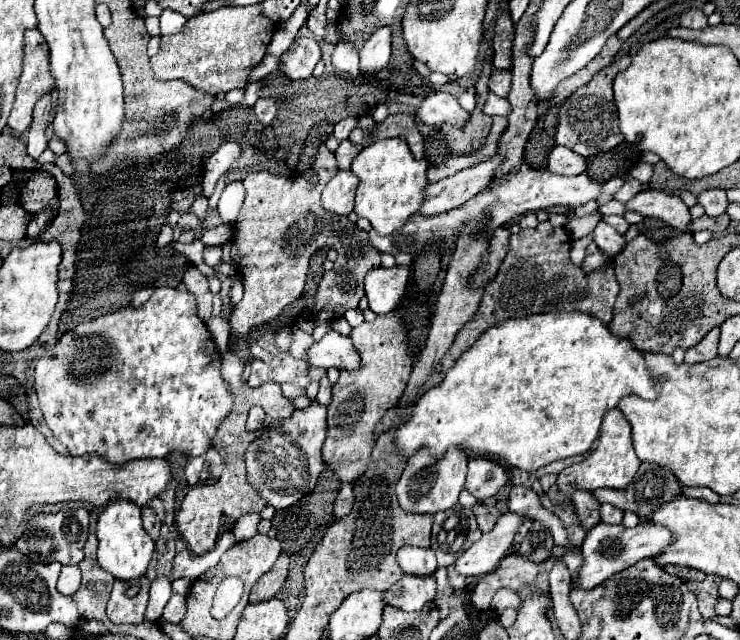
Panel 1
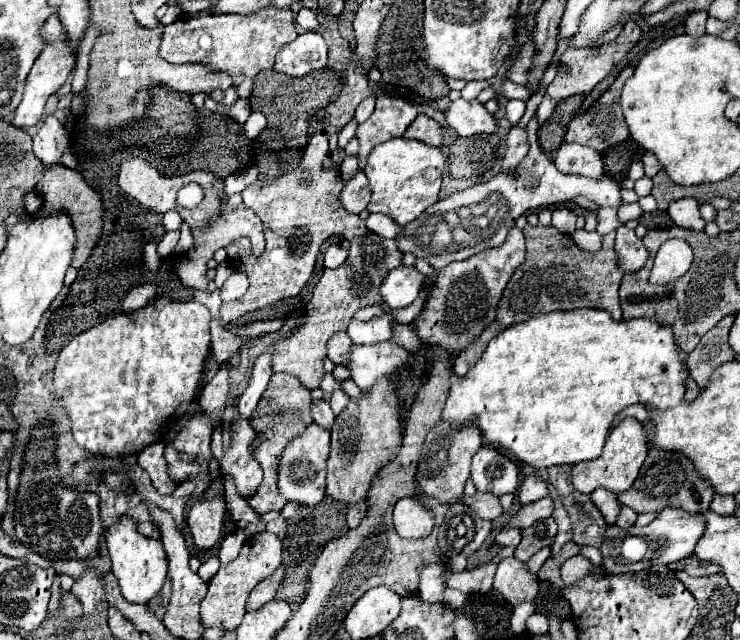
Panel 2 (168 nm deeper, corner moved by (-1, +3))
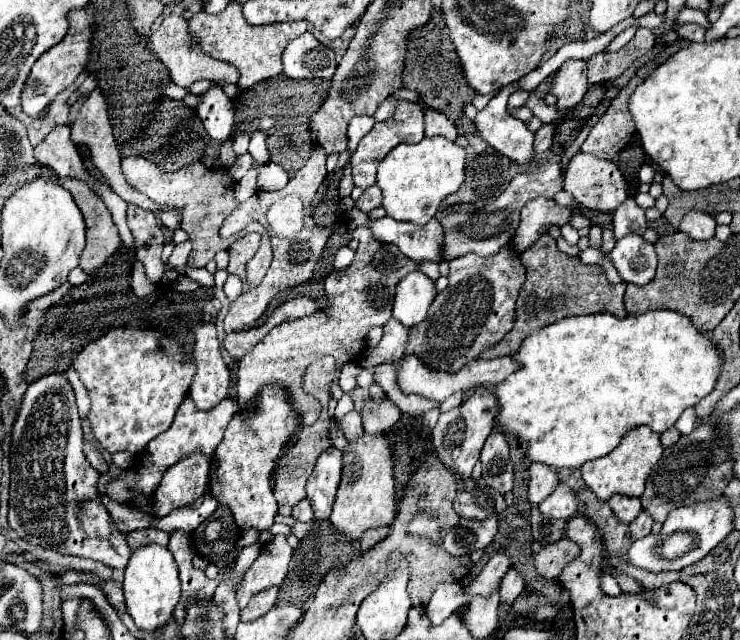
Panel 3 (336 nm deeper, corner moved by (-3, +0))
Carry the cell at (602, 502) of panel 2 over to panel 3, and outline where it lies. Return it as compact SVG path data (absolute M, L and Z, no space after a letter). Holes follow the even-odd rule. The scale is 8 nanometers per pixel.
M612 496L608 500L608 504L612 506L614 514L618 516L618 520L630 524L640 512L642 512L642 504L638 498L630 498L630 496Z

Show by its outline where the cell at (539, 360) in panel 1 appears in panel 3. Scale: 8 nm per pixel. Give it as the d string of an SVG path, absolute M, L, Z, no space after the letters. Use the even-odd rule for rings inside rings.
M650 310L646 314L626 316L622 320L612 316L612 314L592 314L592 316L564 318L560 322L550 324L548 328L532 332L524 340L520 352L516 352L514 356L518 358L522 368L518 372L514 372L512 376L508 376L502 384L494 386L494 392L496 392L498 402L500 402L498 424L520 438L528 460L542 462L542 464L548 464L552 468L580 468L584 462L596 460L596 458L600 458L604 454L610 454L620 444L622 436L626 436L630 430L634 430L638 426L650 426L658 434L666 432L668 428L672 428L676 424L676 420L680 418L680 414L686 408L698 404L700 398L704 398L704 396L708 396L712 392L712 388L716 386L716 380L720 376L720 366L724 364L724 354L718 352L716 344L712 344L710 334L704 332L704 330L698 330L692 324L690 318L686 318L682 312L674 312L674 310Z

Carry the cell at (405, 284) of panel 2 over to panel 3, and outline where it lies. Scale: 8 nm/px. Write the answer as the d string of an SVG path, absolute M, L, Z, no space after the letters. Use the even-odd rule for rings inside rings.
M412 272L396 288L392 316L406 328L420 324L436 298L436 284L424 272Z

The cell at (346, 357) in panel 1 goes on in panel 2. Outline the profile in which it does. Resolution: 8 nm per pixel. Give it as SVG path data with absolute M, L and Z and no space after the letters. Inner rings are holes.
M394 339L376 345L352 345L348 351L348 371L360 389L370 389L378 379L392 375L408 363L408 351Z

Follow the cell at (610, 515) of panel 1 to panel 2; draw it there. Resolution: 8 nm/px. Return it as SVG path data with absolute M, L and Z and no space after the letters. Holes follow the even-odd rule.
M622 507L620 515L618 515L616 525L618 525L618 527L622 527L622 529L628 529L628 527L632 527L632 525L634 525L636 517L638 517L638 515L636 515L636 513L634 513L630 507Z

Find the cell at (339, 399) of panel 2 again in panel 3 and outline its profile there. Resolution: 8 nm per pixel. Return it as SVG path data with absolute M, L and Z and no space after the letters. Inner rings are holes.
M356 410L348 412L348 414L340 420L340 430L344 432L344 436L346 436L350 442L352 442L352 440L358 440L358 438L364 434L360 412L356 412Z

